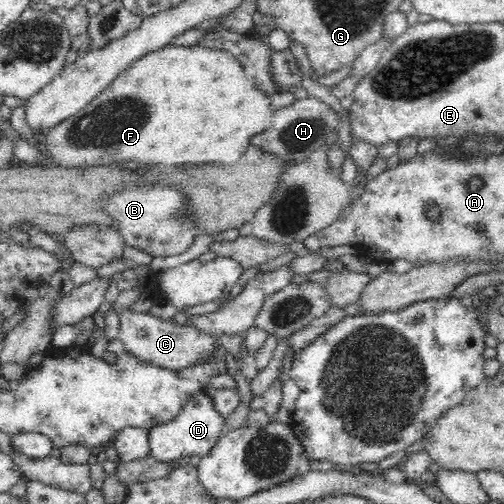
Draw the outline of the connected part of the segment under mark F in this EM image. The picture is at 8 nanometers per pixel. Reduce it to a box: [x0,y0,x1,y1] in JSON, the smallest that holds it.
[41,44,277,167]

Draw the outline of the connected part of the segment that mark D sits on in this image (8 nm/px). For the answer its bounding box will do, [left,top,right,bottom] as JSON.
[149,394,225,464]

